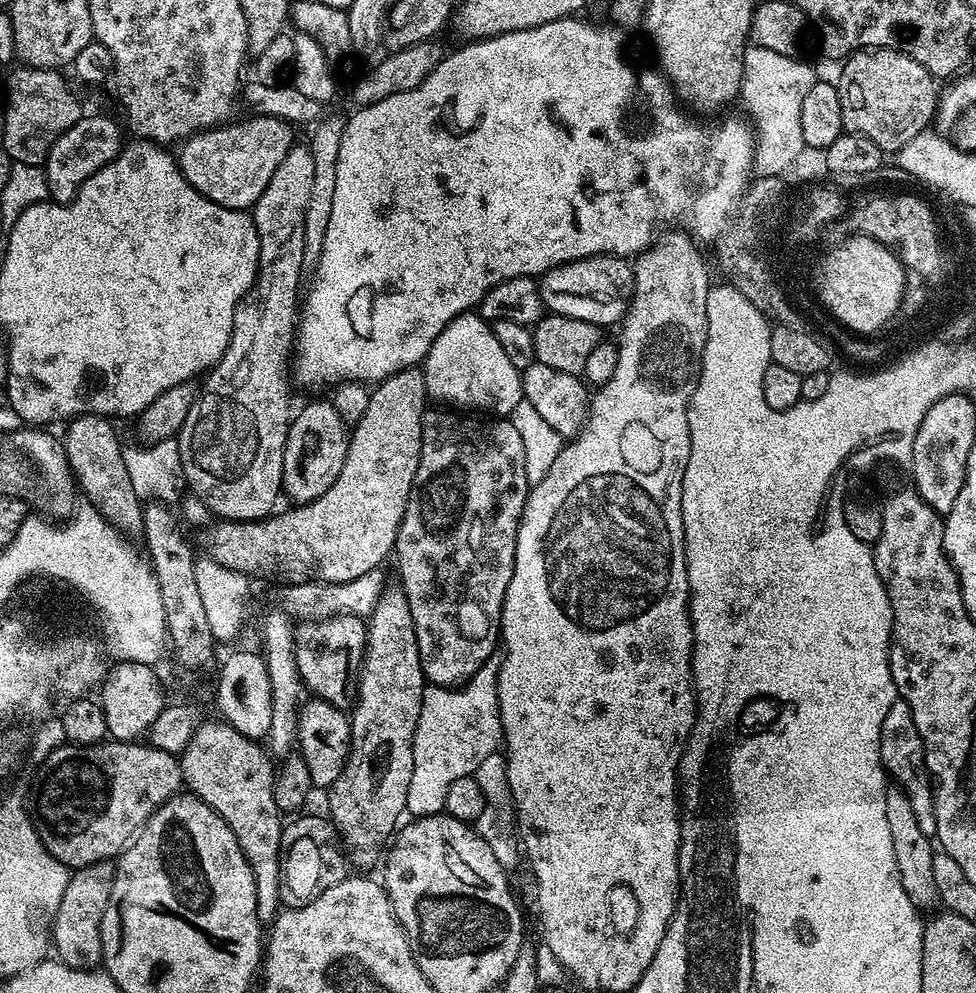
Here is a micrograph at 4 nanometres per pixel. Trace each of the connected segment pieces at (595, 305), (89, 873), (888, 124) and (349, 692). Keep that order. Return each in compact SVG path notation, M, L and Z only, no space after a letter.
M587 256L549 268L539 277L540 297L549 313L578 318L597 326L619 325L632 301L633 265L623 256Z
M99 860L71 873L69 886L51 925L51 943L63 963L72 968L95 969L104 959L102 952L102 914L106 914L110 894L116 881L116 864L112 860Z
M865 48L847 57L842 67L838 87L845 133L865 136L884 154L896 154L902 146L906 146L906 142L910 142L910 138L925 131L931 125L928 123L933 123L938 107L937 81L923 66L914 62L914 58L893 48Z
M331 616L325 620L305 619L294 629L294 654L303 687L315 699L324 700L341 710L351 709L360 679L360 664L364 660L368 633L365 621L359 616Z

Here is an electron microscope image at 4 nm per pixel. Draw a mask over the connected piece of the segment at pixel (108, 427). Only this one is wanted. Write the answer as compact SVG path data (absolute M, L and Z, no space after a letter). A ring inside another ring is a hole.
M86 414L76 416L67 421L68 428L62 435L64 453L68 465L72 467L72 475L76 478L79 489L88 495L87 500L94 505L116 527L125 534L143 533L143 514L145 505L134 492L130 482L129 471L123 458L125 445L116 437L116 428L111 419L106 416Z

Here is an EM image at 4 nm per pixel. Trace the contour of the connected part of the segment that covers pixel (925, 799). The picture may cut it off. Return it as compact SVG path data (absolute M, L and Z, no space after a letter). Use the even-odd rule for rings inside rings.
M898 698L894 706L890 706L890 711L886 714L886 722L882 722L880 757L884 763L885 773L903 788L904 793L910 798L922 834L930 838L935 837L936 798L933 785L930 783L928 768L924 764L924 740L918 734L918 726L914 726L914 714L910 714L910 706L905 700Z

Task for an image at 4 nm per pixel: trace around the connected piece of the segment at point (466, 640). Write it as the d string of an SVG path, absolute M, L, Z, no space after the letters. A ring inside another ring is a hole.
M432 410L424 413L424 429L422 430L422 454L418 462L418 474L414 474L414 482L410 490L410 498L406 502L406 514L402 518L402 526L398 530L398 538L396 539L396 546L394 549L394 561L396 560L396 568L400 571L400 580L398 580L399 587L403 588L406 598L410 602L410 614L414 618L414 630L418 638L418 650L420 651L420 665L424 671L425 681L429 685L440 685L444 688L451 688L459 686L468 681L478 669L483 666L485 662L493 659L494 651L498 648L498 637L500 636L500 611L504 605L504 595L506 594L506 586L510 586L510 578L514 570L514 554L516 553L516 539L518 538L518 526L520 519L524 513L524 504L528 500L528 493L530 491L530 483L526 476L526 461L525 452L522 451L522 437L518 435L518 430L514 430L511 419L508 418L477 418L472 414L461 414L456 410L444 410L448 412L432 412Z

